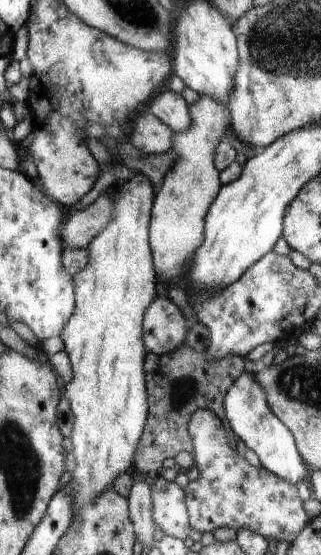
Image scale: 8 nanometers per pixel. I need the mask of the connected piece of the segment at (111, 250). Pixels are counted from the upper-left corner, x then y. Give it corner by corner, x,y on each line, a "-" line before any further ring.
140,172
116,187
112,219
96,234
89,247
91,262
75,276
77,308
61,337
73,361
75,378
64,387
75,416
73,443
78,466
72,483
77,489
77,509
107,490
121,473
128,472
136,445
148,419
147,389
143,363
148,353
144,341
143,319
158,295
158,273
148,245
150,209
155,201
151,181

